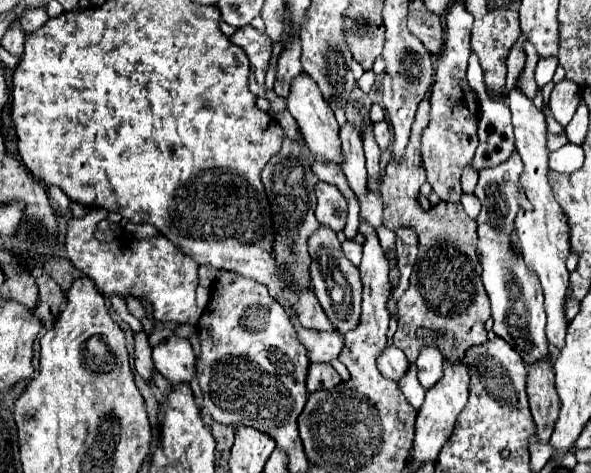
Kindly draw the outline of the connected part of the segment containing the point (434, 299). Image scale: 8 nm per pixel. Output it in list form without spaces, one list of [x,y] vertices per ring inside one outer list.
[[[425,98],[419,104],[409,144],[405,154],[397,162],[389,162],[385,168],[385,176],[381,182],[381,194],[385,200],[385,226],[397,230],[405,226],[415,230],[419,236],[419,256],[415,260],[415,268],[409,280],[407,292],[399,298],[399,328],[393,336],[397,348],[401,348],[407,360],[413,364],[423,350],[425,342],[417,340],[415,332],[419,328],[433,328],[443,330],[447,336],[453,338],[451,344],[441,342],[439,346],[457,348],[465,352],[469,346],[487,340],[485,322],[491,316],[489,310],[489,296],[481,282],[481,262],[477,256],[477,222],[463,212],[463,206],[453,206],[447,202],[437,204],[429,212],[425,212],[417,200],[419,188],[425,184],[425,170],[421,166],[419,154],[419,136],[421,130],[429,124],[429,100]]]

